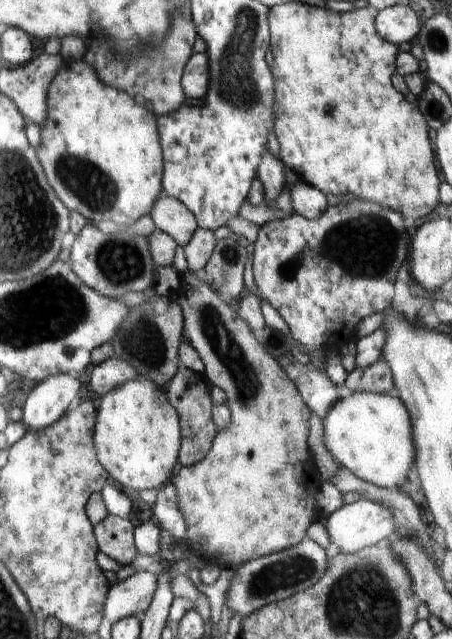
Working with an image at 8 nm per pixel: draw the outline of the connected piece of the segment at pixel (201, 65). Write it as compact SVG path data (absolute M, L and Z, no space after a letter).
M195 53L189 57L182 74L182 89L189 100L201 100L207 94L209 84L209 57Z

